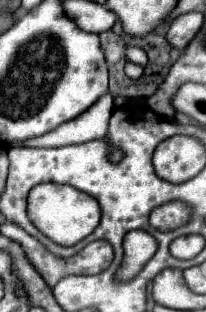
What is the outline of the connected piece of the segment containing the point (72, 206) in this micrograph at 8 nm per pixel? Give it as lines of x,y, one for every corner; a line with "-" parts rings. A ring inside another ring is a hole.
40,184
32,188
28,195
27,214
43,234
64,246
72,246
86,238
100,220
100,208
92,196
60,184

